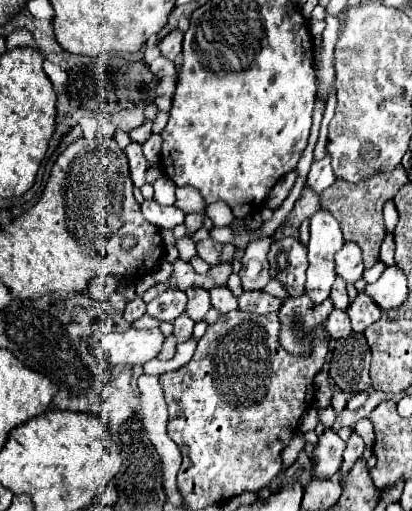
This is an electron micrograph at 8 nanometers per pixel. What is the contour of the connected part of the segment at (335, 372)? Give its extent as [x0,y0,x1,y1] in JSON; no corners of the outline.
[329,332,371,398]

